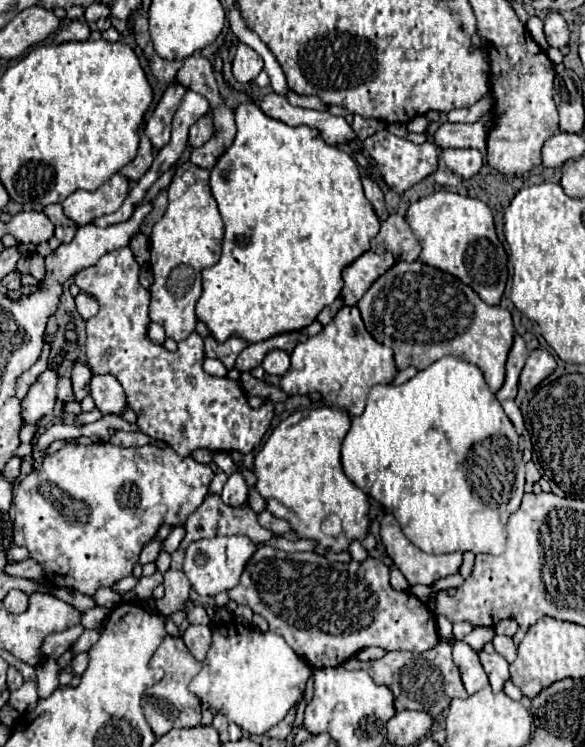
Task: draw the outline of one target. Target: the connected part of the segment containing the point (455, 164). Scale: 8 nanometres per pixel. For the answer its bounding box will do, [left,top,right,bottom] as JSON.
[443,150,481,178]

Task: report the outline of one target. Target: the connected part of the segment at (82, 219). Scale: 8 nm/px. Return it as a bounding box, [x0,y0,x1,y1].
[61,174,129,226]

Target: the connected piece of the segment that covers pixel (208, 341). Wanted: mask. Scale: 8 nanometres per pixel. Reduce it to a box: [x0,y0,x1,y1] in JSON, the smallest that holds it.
[205,336,247,368]

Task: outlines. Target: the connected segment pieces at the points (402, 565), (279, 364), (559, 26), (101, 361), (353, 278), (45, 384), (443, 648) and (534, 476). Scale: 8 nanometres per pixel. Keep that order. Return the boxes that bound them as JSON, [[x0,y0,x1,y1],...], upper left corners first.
[[381,514,463,586],[261,350,289,376],[545,12,569,48],[75,248,275,456],[317,250,395,326],[21,366,57,424],[343,642,467,716],[524,461,541,493]]

